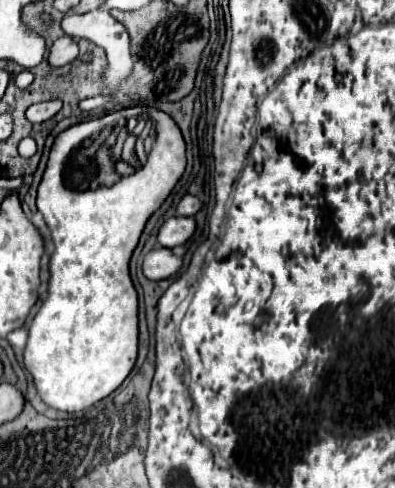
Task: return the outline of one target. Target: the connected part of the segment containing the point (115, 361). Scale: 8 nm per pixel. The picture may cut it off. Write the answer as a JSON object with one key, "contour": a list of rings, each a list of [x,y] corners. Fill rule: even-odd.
{"contour":[[[135,105],[113,111],[99,119],[77,123],[65,129],[55,139],[49,153],[47,169],[37,189],[37,209],[43,213],[55,243],[55,253],[51,255],[49,261],[49,273],[51,273],[49,297],[43,301],[39,313],[35,315],[29,327],[29,341],[23,355],[25,367],[33,375],[35,387],[47,405],[67,413],[83,411],[95,405],[97,401],[101,401],[103,397],[107,397],[109,393],[113,393],[131,373],[137,359],[139,299],[133,281],[129,281],[129,261],[149,217],[169,197],[169,193],[181,179],[185,167],[187,167],[187,155],[185,155],[185,141],[181,129],[171,119],[171,115],[153,107]],[[141,115],[147,115],[157,123],[157,139],[147,157],[147,163],[137,173],[121,177],[119,181],[111,183],[111,175],[99,175],[101,169],[91,169],[81,165],[79,157],[81,153],[85,155],[87,145],[93,145],[97,133],[116,126],[119,117],[129,119]]]}

